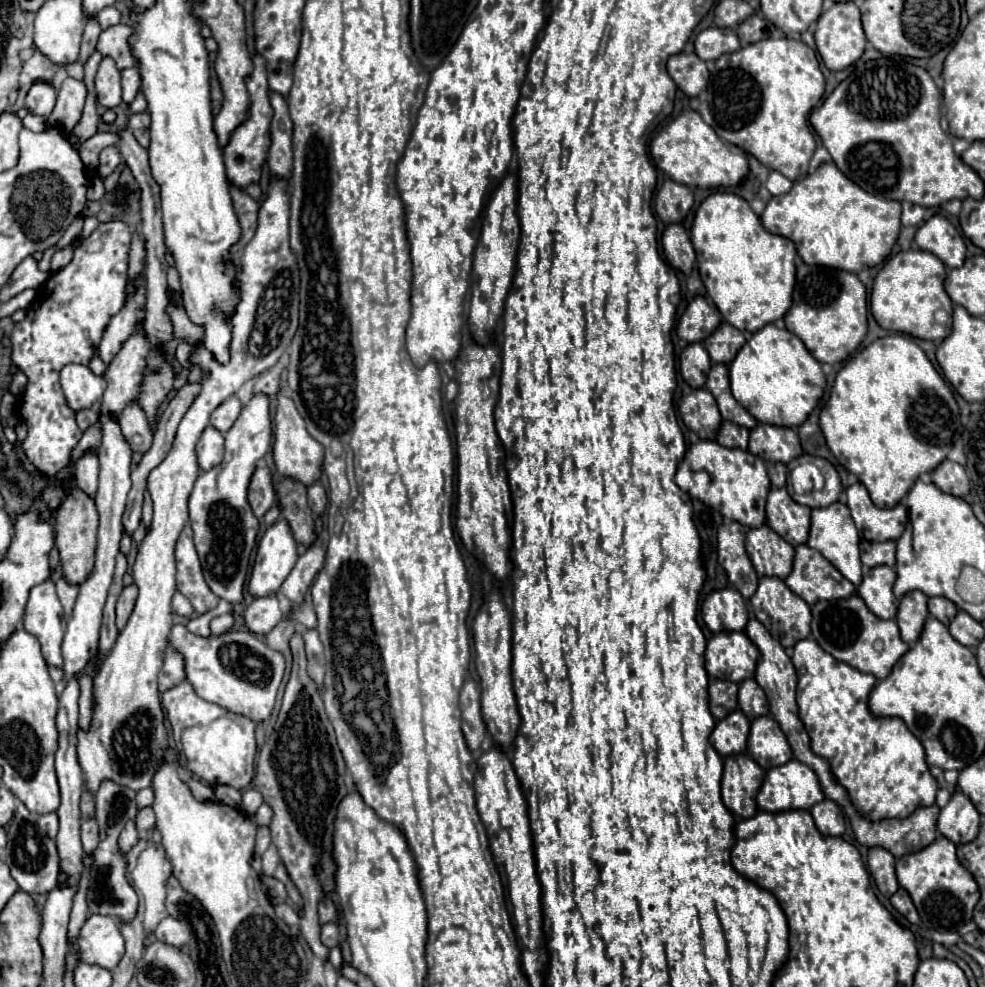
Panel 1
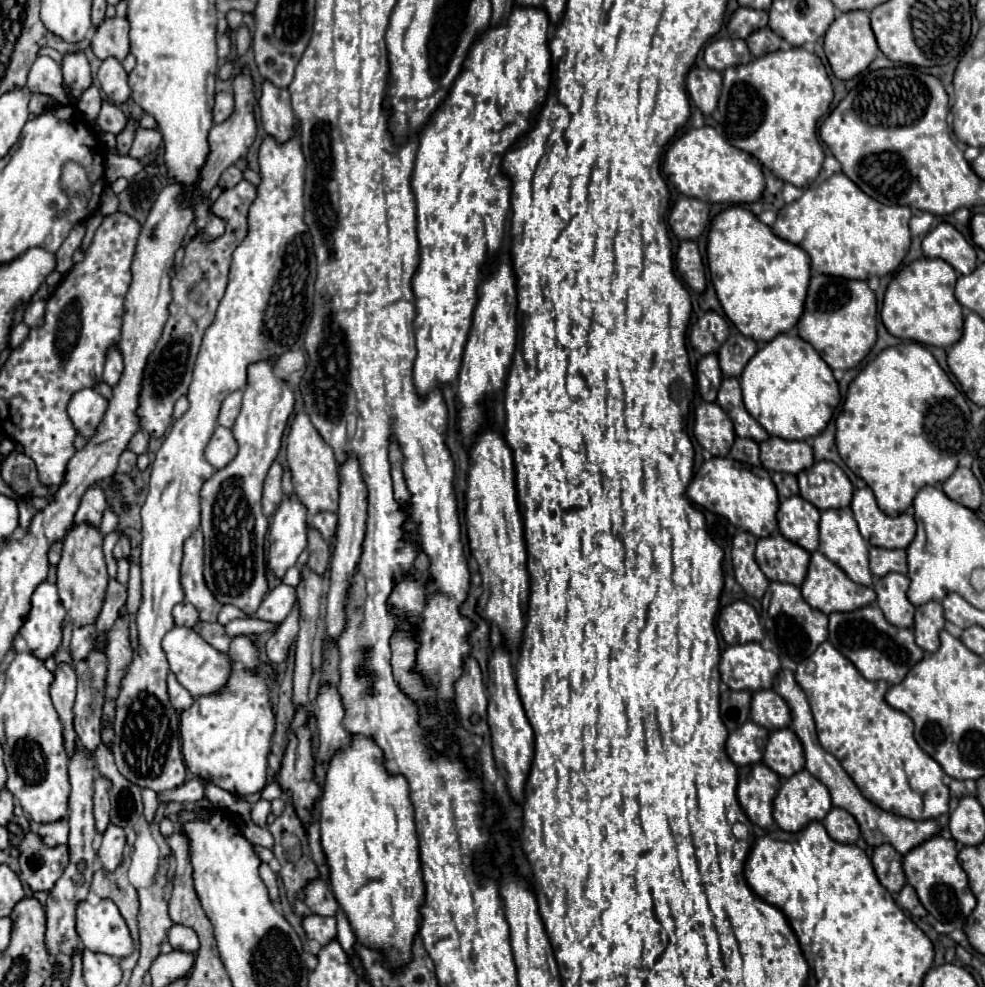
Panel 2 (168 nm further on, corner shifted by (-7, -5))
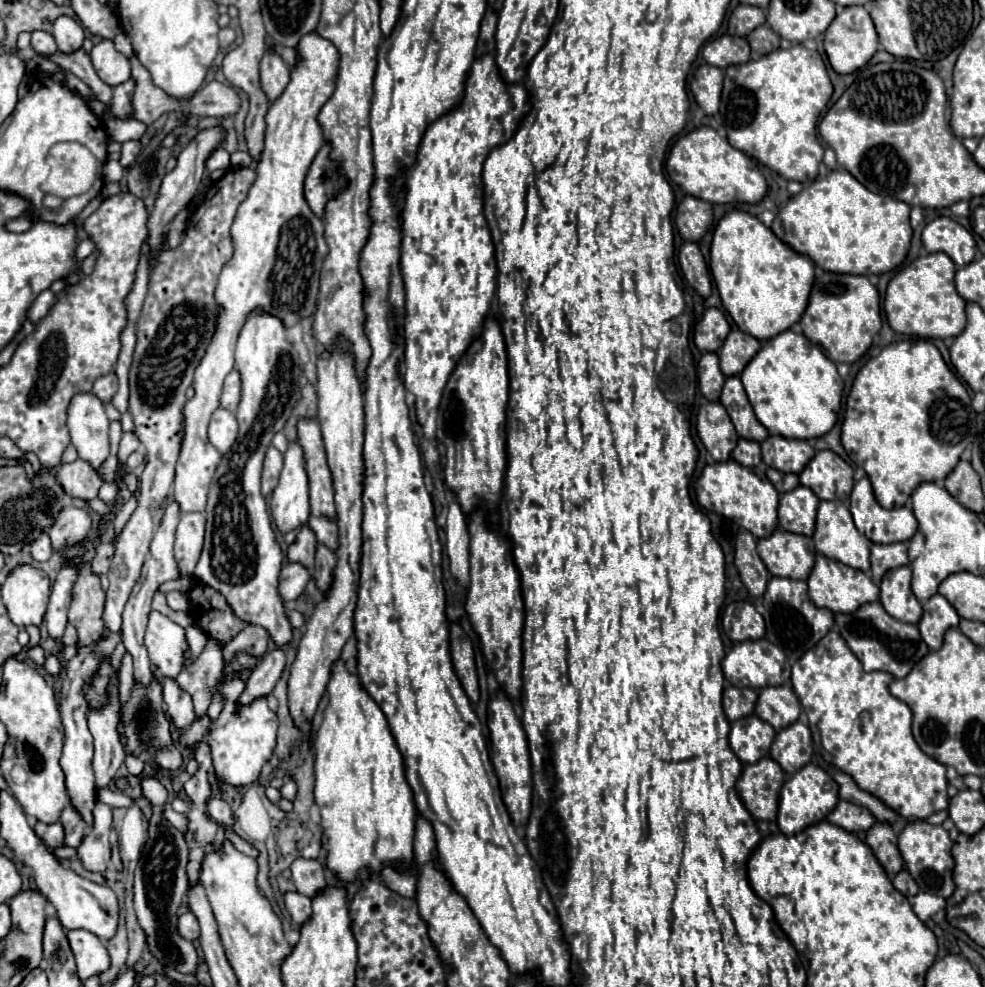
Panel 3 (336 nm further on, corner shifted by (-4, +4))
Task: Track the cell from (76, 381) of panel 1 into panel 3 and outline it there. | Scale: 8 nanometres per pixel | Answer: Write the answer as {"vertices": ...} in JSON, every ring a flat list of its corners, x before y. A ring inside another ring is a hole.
{"vertices":[[80,392,68,404,68,432,72,436,72,444,78,450,78,456,90,462,94,468,110,454,108,440,108,416,100,398,92,392]]}

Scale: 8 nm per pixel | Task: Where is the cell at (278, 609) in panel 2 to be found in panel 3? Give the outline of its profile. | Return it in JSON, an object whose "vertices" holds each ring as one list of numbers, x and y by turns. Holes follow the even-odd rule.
{"vertices":[[286,564,280,572,280,584,278,584,282,602,286,604,286,602,296,600,306,590,308,582,310,582,310,572,304,566]]}

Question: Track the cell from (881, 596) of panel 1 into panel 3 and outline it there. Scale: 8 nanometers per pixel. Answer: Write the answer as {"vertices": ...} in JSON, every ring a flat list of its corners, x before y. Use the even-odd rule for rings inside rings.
{"vertices":[[900,566,884,574,880,582,880,602,888,614,900,622,918,624,922,614,922,604,910,590,912,572,908,566]]}

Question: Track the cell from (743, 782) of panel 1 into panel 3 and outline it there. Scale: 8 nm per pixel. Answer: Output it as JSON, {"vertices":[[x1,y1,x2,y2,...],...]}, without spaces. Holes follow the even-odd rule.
{"vertices":[[772,758,746,764,738,780,738,796,756,820,776,820,778,792,784,784,784,770]]}

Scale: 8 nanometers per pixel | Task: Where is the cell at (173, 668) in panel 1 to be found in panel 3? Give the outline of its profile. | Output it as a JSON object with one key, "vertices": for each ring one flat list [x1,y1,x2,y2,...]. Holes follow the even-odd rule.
{"vertices":[[164,678,162,688,164,688,164,702,168,706,168,716,178,728,182,730,188,728,196,716,192,696,186,690,182,690,178,682,172,678]]}

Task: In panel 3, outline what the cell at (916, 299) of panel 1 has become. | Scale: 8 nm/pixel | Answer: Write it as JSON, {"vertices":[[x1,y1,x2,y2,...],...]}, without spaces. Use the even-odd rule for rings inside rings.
{"vertices":[[944,252,918,256,904,266,888,284,884,312,894,332,920,338,950,338,958,336,966,326,964,300,954,288,956,264]]}

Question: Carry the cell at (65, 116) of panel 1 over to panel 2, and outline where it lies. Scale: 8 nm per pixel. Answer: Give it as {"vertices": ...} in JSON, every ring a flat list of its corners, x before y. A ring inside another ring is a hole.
{"vertices":[[75,51,63,55,61,69,65,83,71,83,71,87,75,87,75,97,81,97,81,93,91,85,91,69,85,53]]}

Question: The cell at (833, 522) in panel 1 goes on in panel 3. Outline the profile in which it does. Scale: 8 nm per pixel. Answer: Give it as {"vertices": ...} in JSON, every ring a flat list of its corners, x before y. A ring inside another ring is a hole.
{"vertices":[[832,500,832,502,820,502,818,516,816,516,816,532,814,532,814,546,820,554,838,560,846,566,852,566,856,570,868,572,870,570,870,540,860,534,852,522,852,514,848,514,848,504,842,500]]}

